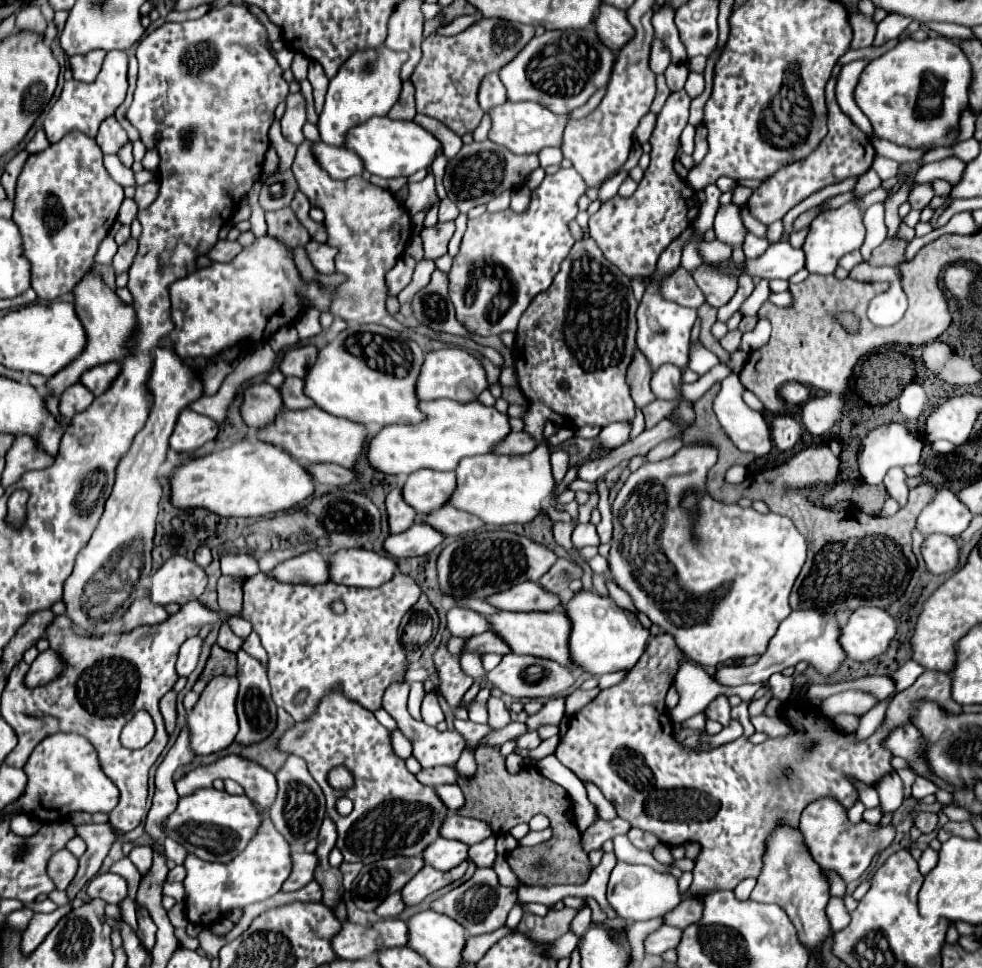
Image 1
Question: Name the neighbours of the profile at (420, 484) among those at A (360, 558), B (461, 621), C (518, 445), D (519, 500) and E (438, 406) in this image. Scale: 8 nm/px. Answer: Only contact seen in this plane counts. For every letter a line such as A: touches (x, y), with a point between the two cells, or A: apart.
A: apart
B: apart
C: apart
D: touches (454, 488)
E: touches (431, 470)

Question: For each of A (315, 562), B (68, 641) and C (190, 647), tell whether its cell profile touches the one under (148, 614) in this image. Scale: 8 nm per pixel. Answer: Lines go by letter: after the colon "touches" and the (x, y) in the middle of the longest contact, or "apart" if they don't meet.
A: apart
B: touches (143, 625)
C: apart

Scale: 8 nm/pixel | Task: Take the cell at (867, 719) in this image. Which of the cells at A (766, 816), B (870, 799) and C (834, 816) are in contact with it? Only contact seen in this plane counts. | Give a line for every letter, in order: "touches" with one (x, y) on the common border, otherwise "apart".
A: touches (867, 737)
B: apart
C: apart

